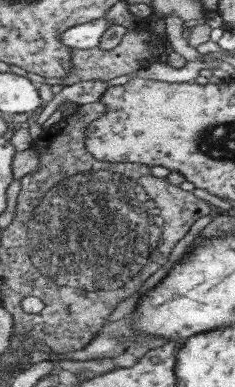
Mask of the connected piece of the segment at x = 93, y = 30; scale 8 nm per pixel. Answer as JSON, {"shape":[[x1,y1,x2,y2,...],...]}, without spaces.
{"shape":[[105,17,87,24,80,24,64,32,62,34,62,41,73,49,98,48,98,46,101,46,101,40,103,40,105,32,107,32,113,24,115,24,115,22,105,19]]}

